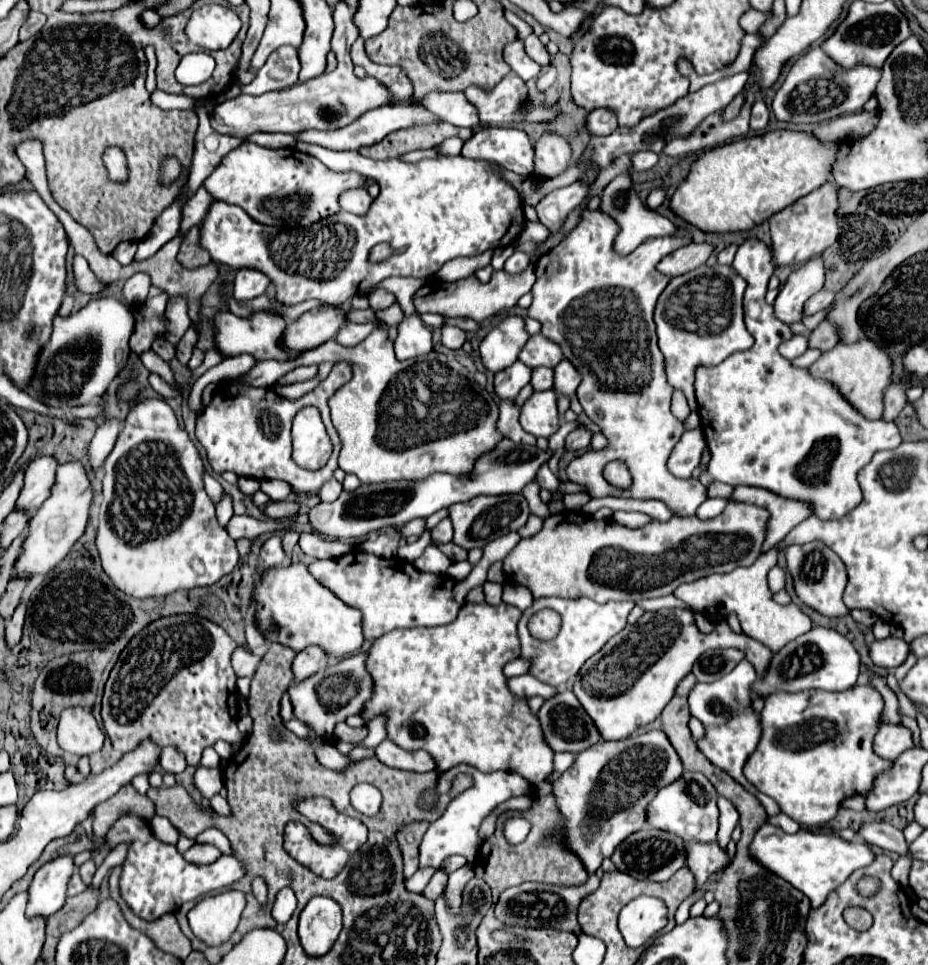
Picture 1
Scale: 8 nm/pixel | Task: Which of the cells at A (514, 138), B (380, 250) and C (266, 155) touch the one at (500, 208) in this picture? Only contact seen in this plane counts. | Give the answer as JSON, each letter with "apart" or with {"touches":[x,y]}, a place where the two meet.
{"A":{"touches":[482,158]},"B":{"touches":[383,259]},"C":{"touches":[275,225]}}

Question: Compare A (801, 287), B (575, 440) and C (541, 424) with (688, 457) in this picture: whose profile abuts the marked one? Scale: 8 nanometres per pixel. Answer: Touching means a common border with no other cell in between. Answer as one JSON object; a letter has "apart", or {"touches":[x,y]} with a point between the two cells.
{"A":"apart","B":"apart","C":"apart"}

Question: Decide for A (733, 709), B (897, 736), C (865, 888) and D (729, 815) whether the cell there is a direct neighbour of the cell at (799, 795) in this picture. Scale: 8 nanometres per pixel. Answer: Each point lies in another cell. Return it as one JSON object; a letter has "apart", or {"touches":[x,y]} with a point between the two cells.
{"A":{"touches":[745,775]},"B":{"touches":[872,747]},"C":"apart","D":"apart"}

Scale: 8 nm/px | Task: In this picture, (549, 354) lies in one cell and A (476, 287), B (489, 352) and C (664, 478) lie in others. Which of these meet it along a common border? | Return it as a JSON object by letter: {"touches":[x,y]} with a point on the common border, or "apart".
{"A":"apart","B":{"touches":[522,347]},"C":{"touches":[553,341]}}

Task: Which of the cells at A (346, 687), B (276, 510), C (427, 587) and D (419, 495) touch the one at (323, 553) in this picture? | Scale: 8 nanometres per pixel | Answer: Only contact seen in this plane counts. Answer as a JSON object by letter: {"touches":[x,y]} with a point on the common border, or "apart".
{"A":"apart","B":"apart","C":{"touches":[334,557]},"D":{"touches":[328,537]}}

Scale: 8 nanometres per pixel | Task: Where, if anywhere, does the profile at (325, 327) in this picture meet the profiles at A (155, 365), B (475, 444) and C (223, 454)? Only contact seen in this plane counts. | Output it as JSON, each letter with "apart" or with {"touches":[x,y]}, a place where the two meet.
{"A":"apart","B":{"touches":[314,347]},"C":"apart"}

